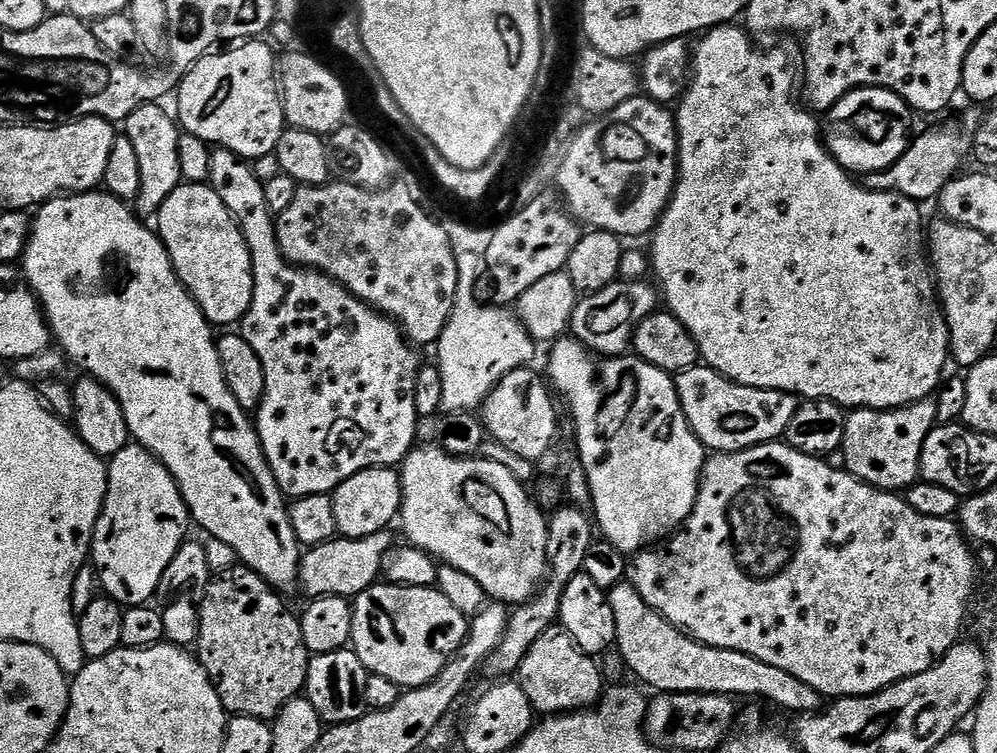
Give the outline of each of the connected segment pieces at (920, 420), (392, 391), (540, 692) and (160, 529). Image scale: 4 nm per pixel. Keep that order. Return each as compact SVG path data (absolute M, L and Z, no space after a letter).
M929 398L919 400L917 404L907 404L905 408L889 408L877 410L874 408L858 408L847 413L846 434L842 451L844 468L851 472L857 480L872 488L881 488L883 492L903 493L921 479L920 455L926 438L937 427L936 401Z
M216 148L210 158L208 184L216 191L218 198L222 198L226 210L230 210L230 214L236 219L236 225L240 228L240 233L244 235L244 241L250 250L254 290L252 291L250 310L240 321L238 331L241 336L246 338L246 342L250 342L250 346L254 346L254 354L258 354L258 362L262 362L262 374L265 375L266 388L260 407L254 413L254 427L260 439L266 462L278 482L280 491L288 498L331 494L335 492L339 484L346 482L346 478L350 478L362 470L367 468L396 468L403 465L404 459L417 443L416 423L418 423L418 417L414 406L414 386L416 385L416 376L422 367L422 361L416 357L417 349L409 343L404 333L401 332L400 325L395 320L388 319L369 304L363 304L357 296L347 292L341 284L337 284L323 272L314 272L311 268L297 268L296 265L289 264L281 256L280 247L276 241L274 217L266 206L264 185L254 174L251 163L241 160L230 150Z
M553 626L530 646L526 658L522 658L518 683L526 698L530 698L533 713L541 717L579 712L599 704L605 695L604 676L596 664L599 663L581 650L563 626Z
M129 442L118 454L107 461L108 489L96 529L92 535L90 564L94 569L98 584L104 588L109 597L121 606L144 606L153 599L158 590L158 582L162 582L162 574L166 574L166 566L170 566L170 558L178 554L178 550L186 543L184 536L190 528L188 507L180 493L180 487L174 482L170 470L150 450L142 445Z

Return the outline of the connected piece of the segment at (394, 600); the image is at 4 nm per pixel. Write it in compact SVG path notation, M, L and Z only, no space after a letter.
M377 582L371 584L366 590L362 590L351 601L352 605L352 638L350 641L351 651L355 652L356 657L362 662L362 666L374 676L390 678L390 682L397 684L402 690L409 688L424 688L430 682L434 682L442 674L442 670L447 666L448 661L452 659L468 638L469 617L464 617L464 612L447 596L444 592L439 592L439 587L419 588L418 586L398 586L387 582Z

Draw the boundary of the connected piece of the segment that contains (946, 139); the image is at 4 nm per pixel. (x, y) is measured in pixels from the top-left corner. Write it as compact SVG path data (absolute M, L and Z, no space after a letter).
M979 111L964 112L960 120L948 120L945 124L922 133L920 137L917 135L909 143L902 158L898 158L898 162L880 172L867 173L862 180L864 187L872 192L897 192L917 202L935 201L940 191L963 169L960 167L963 166L964 159L967 161L971 157L974 134L980 125L980 117Z

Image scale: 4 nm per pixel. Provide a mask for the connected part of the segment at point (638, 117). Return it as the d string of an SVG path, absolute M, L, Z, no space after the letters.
M647 98L622 102L622 106L607 116L593 119L585 125L567 147L566 158L555 183L560 184L564 191L571 215L581 225L591 226L601 232L612 232L621 238L647 237L664 215L668 201L672 199L672 191L676 189L678 141L673 113L665 105Z

